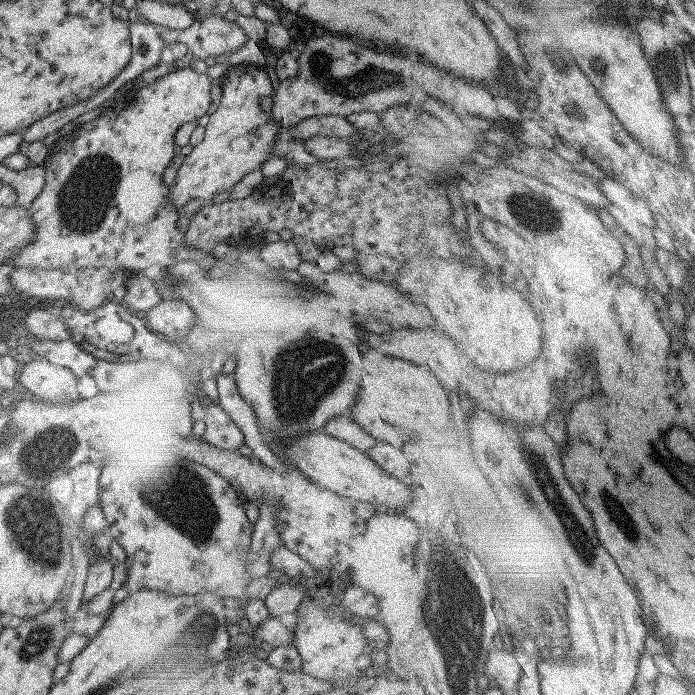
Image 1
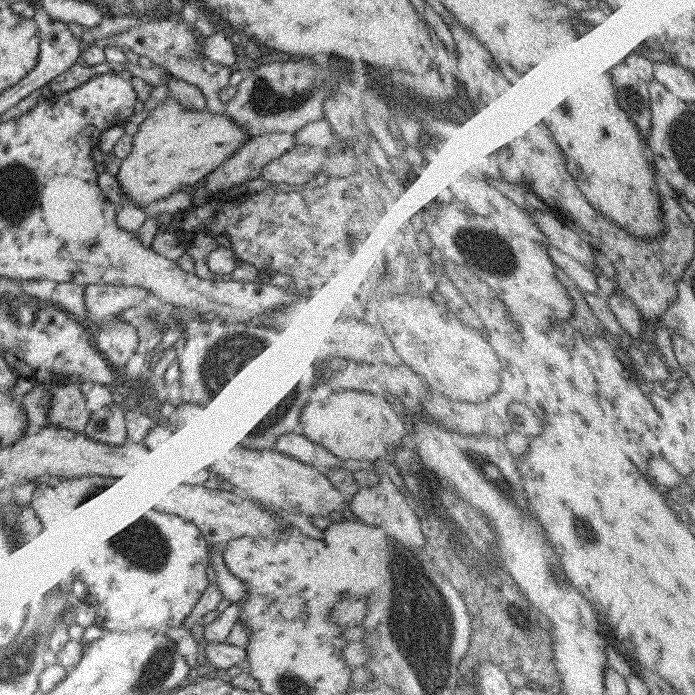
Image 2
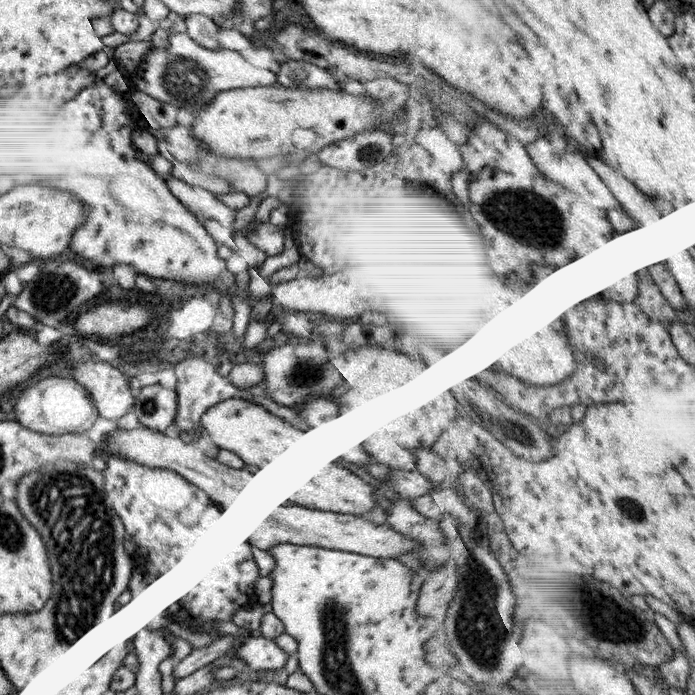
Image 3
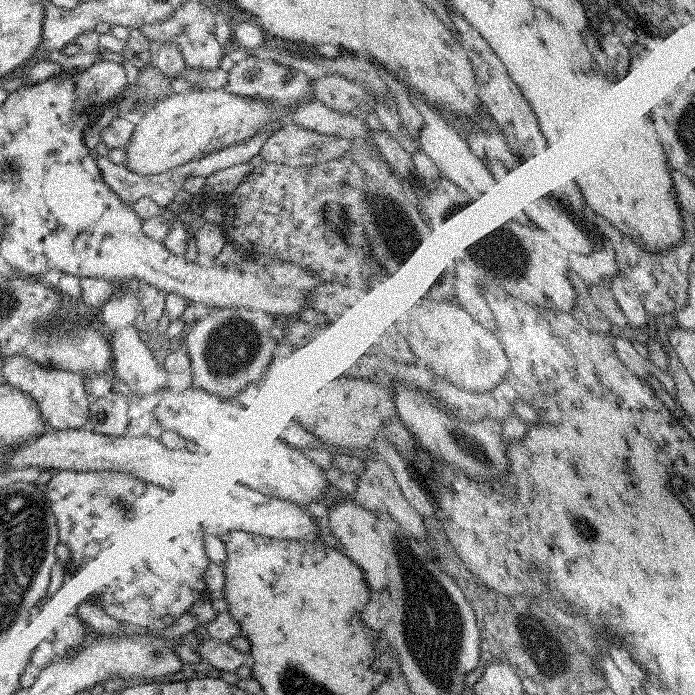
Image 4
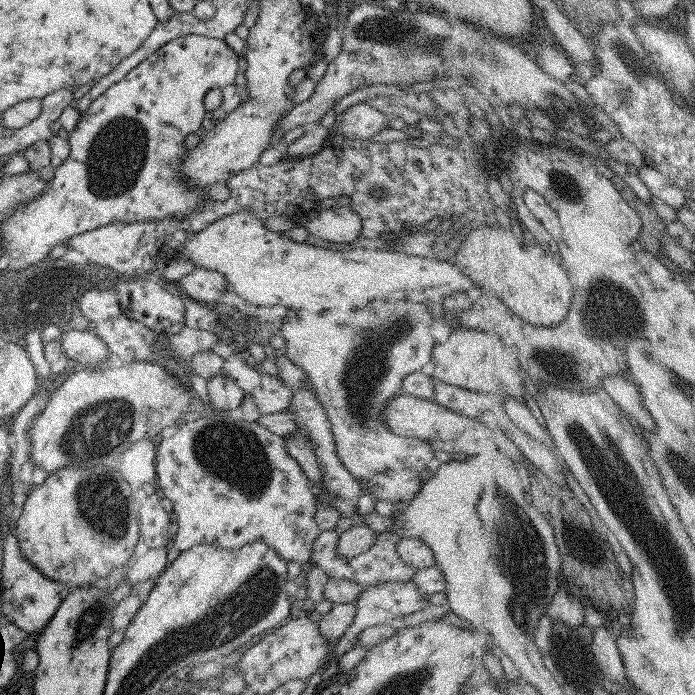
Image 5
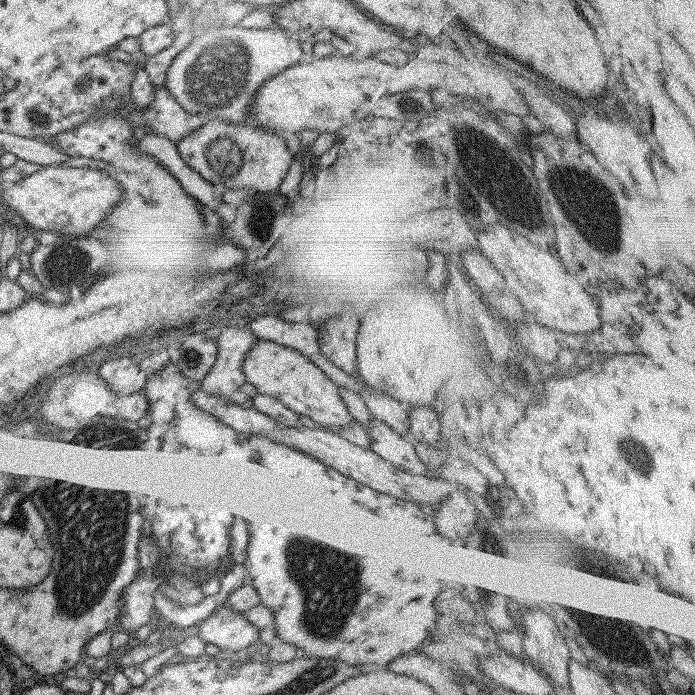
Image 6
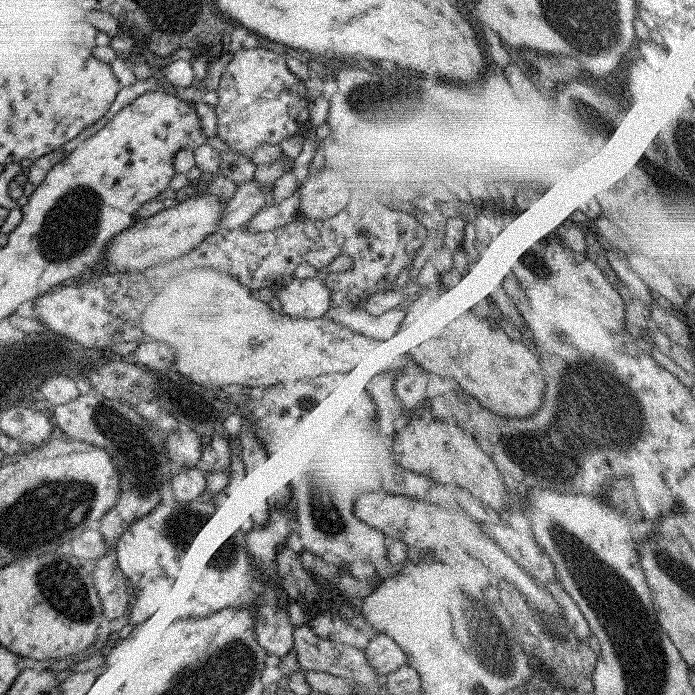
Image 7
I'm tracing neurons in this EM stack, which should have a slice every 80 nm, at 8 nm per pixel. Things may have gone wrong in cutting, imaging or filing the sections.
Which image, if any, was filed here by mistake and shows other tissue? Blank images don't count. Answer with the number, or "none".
none

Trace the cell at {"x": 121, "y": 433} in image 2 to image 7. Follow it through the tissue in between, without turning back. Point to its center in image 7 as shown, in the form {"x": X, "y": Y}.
{"x": 189, "y": 484}

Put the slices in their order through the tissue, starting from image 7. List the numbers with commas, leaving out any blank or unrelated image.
7, 5, 1, 2, 4, 3, 6

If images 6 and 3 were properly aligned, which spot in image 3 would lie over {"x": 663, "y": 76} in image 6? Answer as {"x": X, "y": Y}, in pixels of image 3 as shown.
{"x": 610, "y": 101}

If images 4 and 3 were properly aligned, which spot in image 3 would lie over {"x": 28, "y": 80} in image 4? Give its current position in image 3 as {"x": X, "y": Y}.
{"x": 85, "y": 79}

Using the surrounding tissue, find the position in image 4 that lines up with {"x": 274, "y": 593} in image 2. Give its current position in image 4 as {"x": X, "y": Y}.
{"x": 286, "y": 598}

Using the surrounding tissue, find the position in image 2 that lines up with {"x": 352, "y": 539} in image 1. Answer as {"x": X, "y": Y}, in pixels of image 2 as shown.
{"x": 311, "y": 557}

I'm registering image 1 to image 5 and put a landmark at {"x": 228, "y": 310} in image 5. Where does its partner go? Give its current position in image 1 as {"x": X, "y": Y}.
{"x": 182, "y": 341}

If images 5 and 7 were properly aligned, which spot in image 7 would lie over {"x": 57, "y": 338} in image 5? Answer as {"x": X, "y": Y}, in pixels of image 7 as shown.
{"x": 8, "y": 418}

